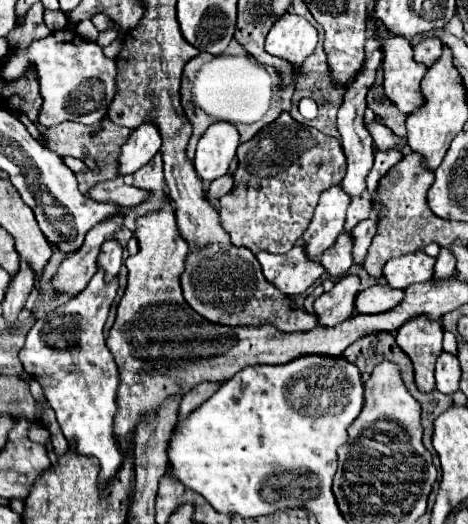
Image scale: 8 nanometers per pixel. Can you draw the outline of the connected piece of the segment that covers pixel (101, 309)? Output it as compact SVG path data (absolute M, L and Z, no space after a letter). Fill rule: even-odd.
M100 268L76 298L58 306L46 318L40 318L34 324L34 328L28 332L24 348L20 350L24 370L42 384L48 404L54 408L56 420L68 444L78 454L100 460L102 470L98 484L102 488L116 478L124 462L112 432L114 414L118 410L116 394L120 374L102 334L116 292L118 276L106 282L104 270Z

